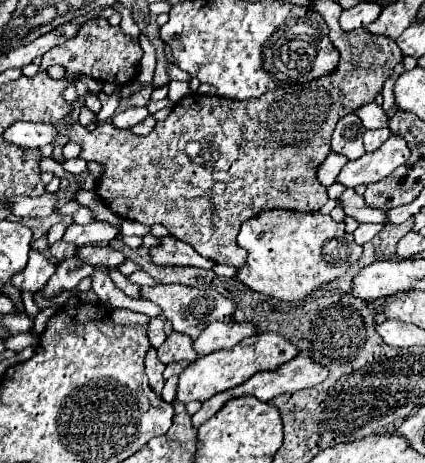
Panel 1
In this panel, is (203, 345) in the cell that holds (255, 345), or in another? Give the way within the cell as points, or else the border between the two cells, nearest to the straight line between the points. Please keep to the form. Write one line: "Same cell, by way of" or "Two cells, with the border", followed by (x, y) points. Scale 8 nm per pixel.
Two cells, with the border (199, 356), (233, 348), (238, 342), (257, 333)

